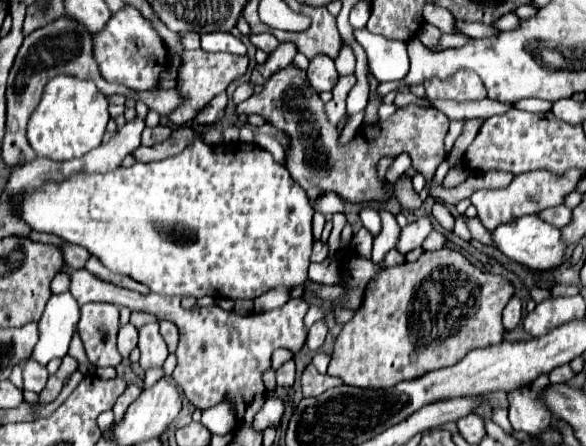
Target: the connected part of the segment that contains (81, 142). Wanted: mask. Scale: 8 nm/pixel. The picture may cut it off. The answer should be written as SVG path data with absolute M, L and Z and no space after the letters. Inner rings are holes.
M57 75L45 85L43 97L29 119L27 141L37 157L47 157L53 161L83 157L103 141L103 133L109 121L107 105L107 97L95 87L93 81Z

